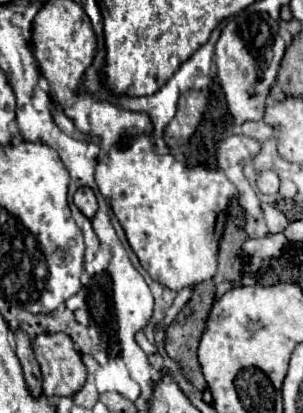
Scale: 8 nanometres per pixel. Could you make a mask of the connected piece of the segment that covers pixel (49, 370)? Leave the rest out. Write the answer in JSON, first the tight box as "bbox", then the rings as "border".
{"bbox":[33,333,87,397],"border":[[[41,333],[33,341],[35,357],[41,365],[43,393],[47,397],[75,395],[87,377],[81,353],[65,333]]]}

